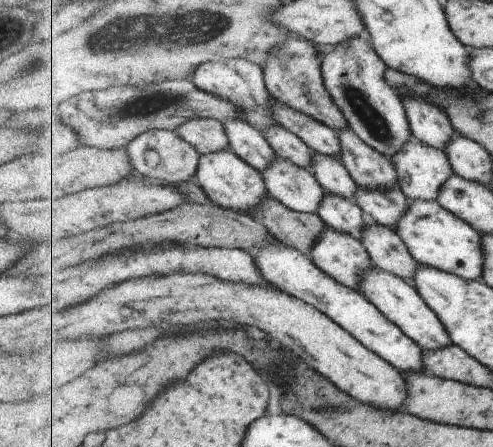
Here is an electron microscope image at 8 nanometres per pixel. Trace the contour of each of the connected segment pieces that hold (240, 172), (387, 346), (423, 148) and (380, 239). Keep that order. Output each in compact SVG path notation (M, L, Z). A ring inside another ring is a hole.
M232 149L225 150L225 152L202 154L196 179L201 184L201 188L205 190L205 194L216 205L240 213L248 213L249 210L257 208L265 198L270 197L262 172L259 172L253 165L247 164Z
M278 240L265 244L259 250L259 254L253 253L253 255L255 264L261 268L261 274L265 276L269 284L318 308L329 318L337 321L337 324L340 324L347 332L356 336L361 344L376 352L377 356L381 356L383 360L389 361L389 364L396 366L401 372L427 372L423 364L424 349L417 342L411 340L365 295L358 290L339 284L333 276L325 274L307 254Z
M415 136L407 142L407 146L399 154L395 154L392 162L399 172L399 186L412 201L427 200L429 202L429 200L433 200L433 202L437 202L443 184L455 174L448 153L423 144L423 141Z
M369 220L362 241L377 267L416 286L419 262L396 230Z

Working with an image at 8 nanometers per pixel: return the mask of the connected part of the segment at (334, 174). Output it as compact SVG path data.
M315 153L311 168L317 180L329 194L339 194L347 200L354 200L359 185L347 170L347 167L333 156Z

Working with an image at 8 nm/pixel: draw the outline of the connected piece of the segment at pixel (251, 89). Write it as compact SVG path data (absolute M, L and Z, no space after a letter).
M235 58L235 60L221 60L221 62L205 62L195 71L194 83L197 88L231 100L235 106L241 108L243 116L239 120L247 122L260 130L265 132L271 126L281 126L275 118L273 118L273 100L276 98L269 92L264 79L264 69L262 66L257 66L251 60L243 60L243 58Z

